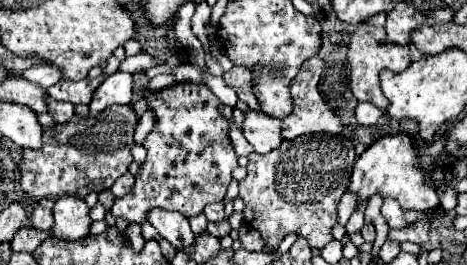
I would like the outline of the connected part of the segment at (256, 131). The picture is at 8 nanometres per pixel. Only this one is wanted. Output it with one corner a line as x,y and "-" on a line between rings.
246,111
242,131
248,143
254,147
256,153
268,153
278,147
282,141
280,135
280,119
272,119
260,111

